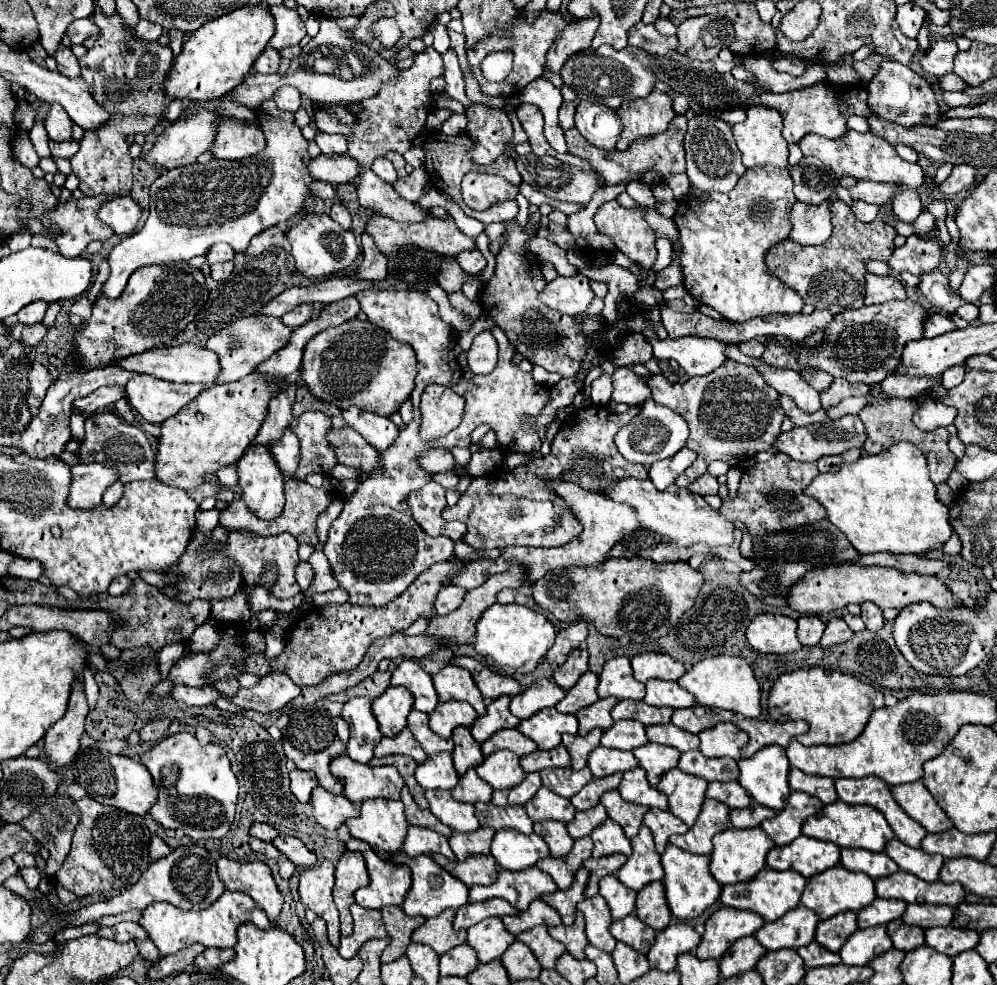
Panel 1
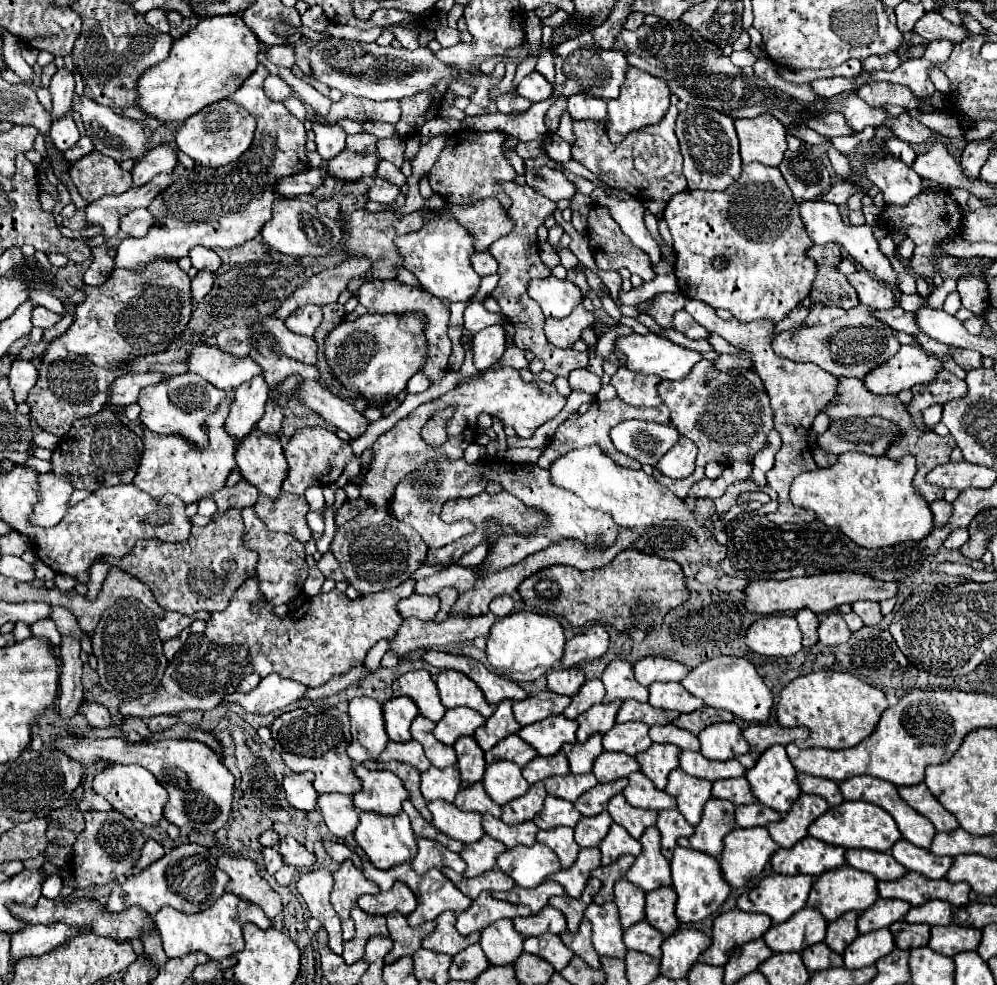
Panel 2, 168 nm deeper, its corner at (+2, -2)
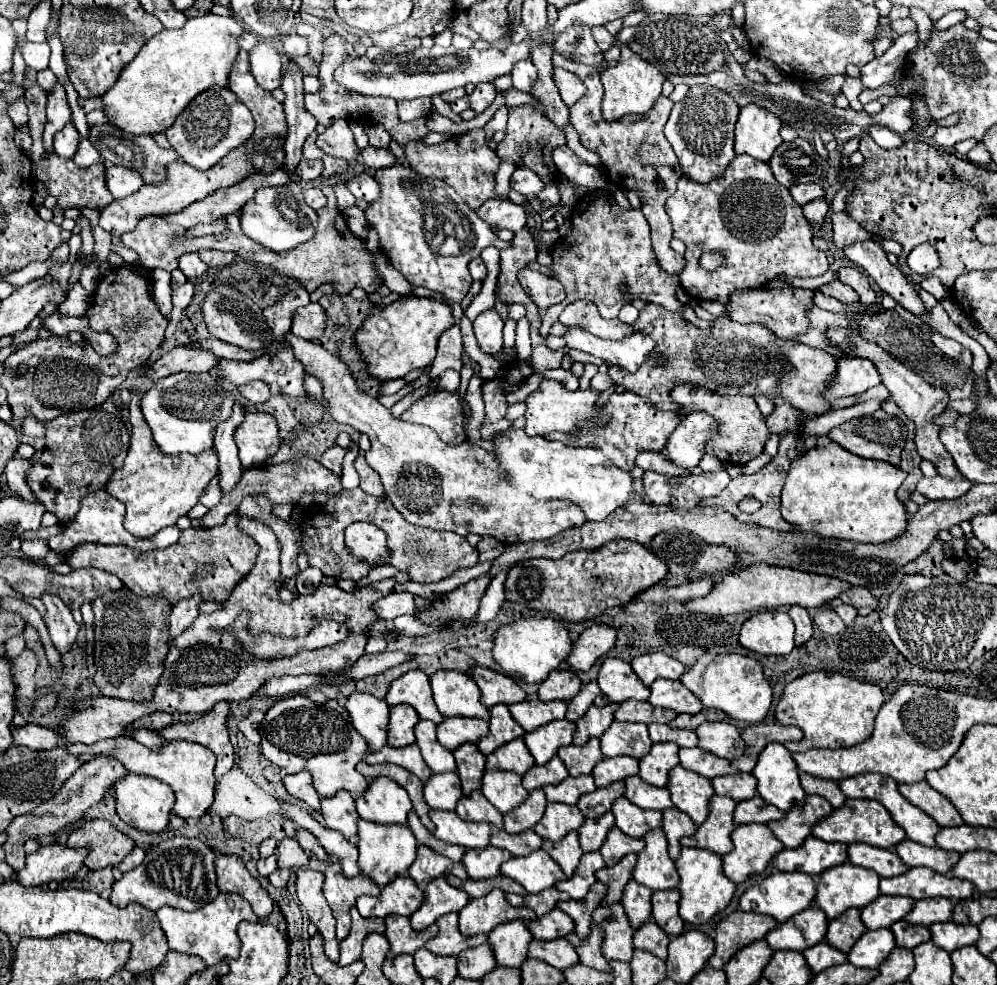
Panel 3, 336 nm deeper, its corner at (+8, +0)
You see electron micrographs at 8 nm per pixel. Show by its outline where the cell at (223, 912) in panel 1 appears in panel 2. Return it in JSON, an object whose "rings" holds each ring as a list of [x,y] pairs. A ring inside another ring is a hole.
{"rings":[[[222,894],[222,898],[218,898],[216,904],[212,904],[200,914],[184,914],[166,906],[154,916],[154,922],[160,932],[162,946],[168,958],[186,956],[190,952],[204,952],[212,960],[234,956],[244,948],[242,926],[246,922],[254,922],[256,926],[264,926],[264,928],[270,926],[270,920],[262,912],[262,908],[258,908],[256,904],[250,904],[248,900],[238,898],[236,894]]]}

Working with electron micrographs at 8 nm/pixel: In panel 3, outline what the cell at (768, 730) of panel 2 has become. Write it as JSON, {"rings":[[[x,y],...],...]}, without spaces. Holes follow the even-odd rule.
{"rings":[[[778,722],[774,724],[754,724],[742,730],[742,740],[746,744],[744,754],[740,758],[732,760],[732,766],[738,772],[752,772],[758,754],[764,750],[766,744],[770,742],[798,742],[802,738],[802,730],[798,730],[796,726],[782,726]]]}

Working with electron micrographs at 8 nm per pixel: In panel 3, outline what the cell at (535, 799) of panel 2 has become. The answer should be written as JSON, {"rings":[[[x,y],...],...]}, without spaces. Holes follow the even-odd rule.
{"rings":[[[540,788],[532,790],[526,802],[516,806],[512,812],[504,814],[504,830],[510,834],[524,832],[528,828],[534,828],[536,822],[540,822],[546,808],[546,796]]]}

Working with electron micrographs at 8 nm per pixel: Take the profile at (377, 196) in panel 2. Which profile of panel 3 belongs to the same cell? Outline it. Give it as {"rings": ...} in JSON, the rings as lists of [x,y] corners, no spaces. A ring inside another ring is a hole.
{"rings":[[[362,172],[358,176],[354,176],[348,182],[348,190],[358,198],[358,200],[366,200],[366,202],[374,202],[380,196],[380,184],[376,182],[374,174],[370,172]]]}

